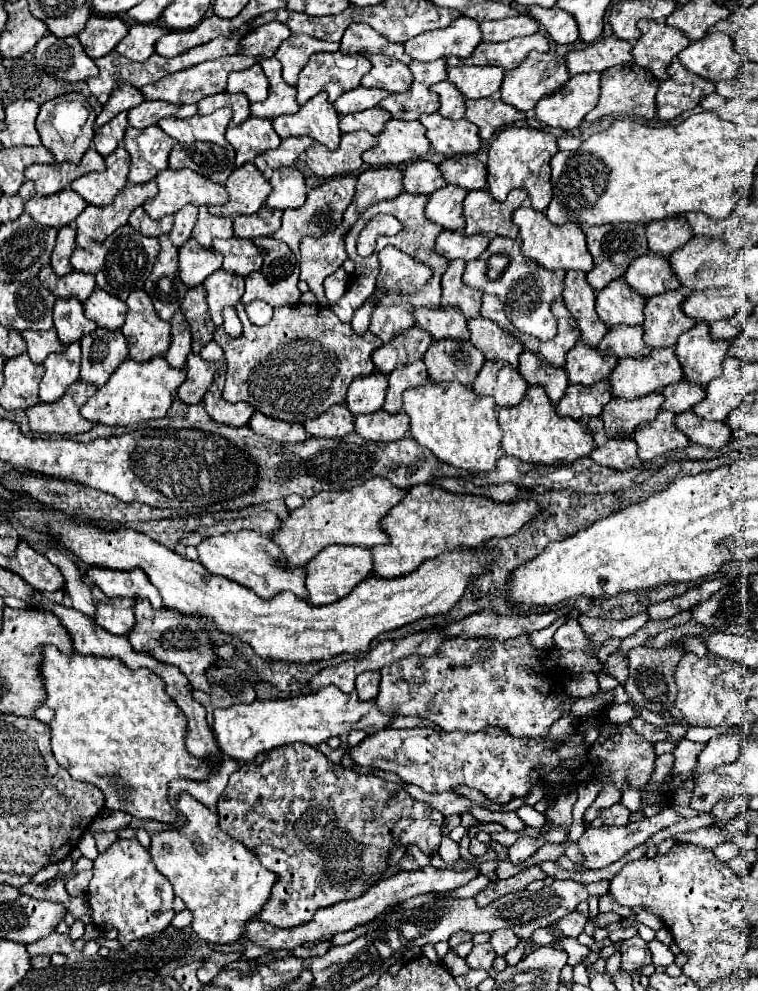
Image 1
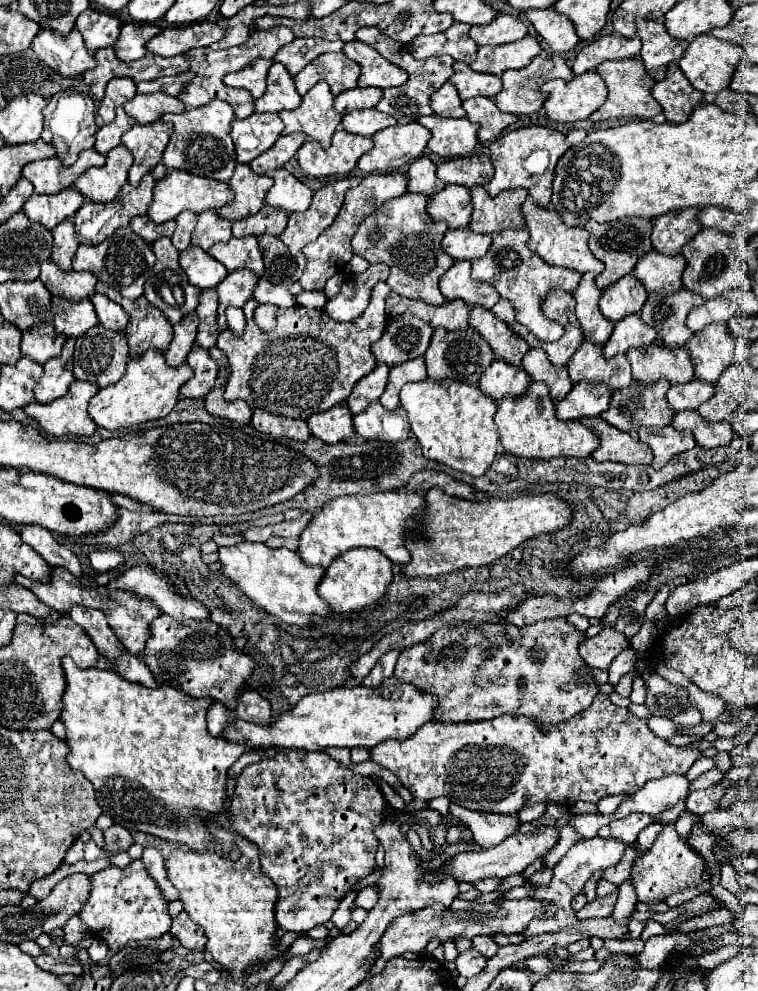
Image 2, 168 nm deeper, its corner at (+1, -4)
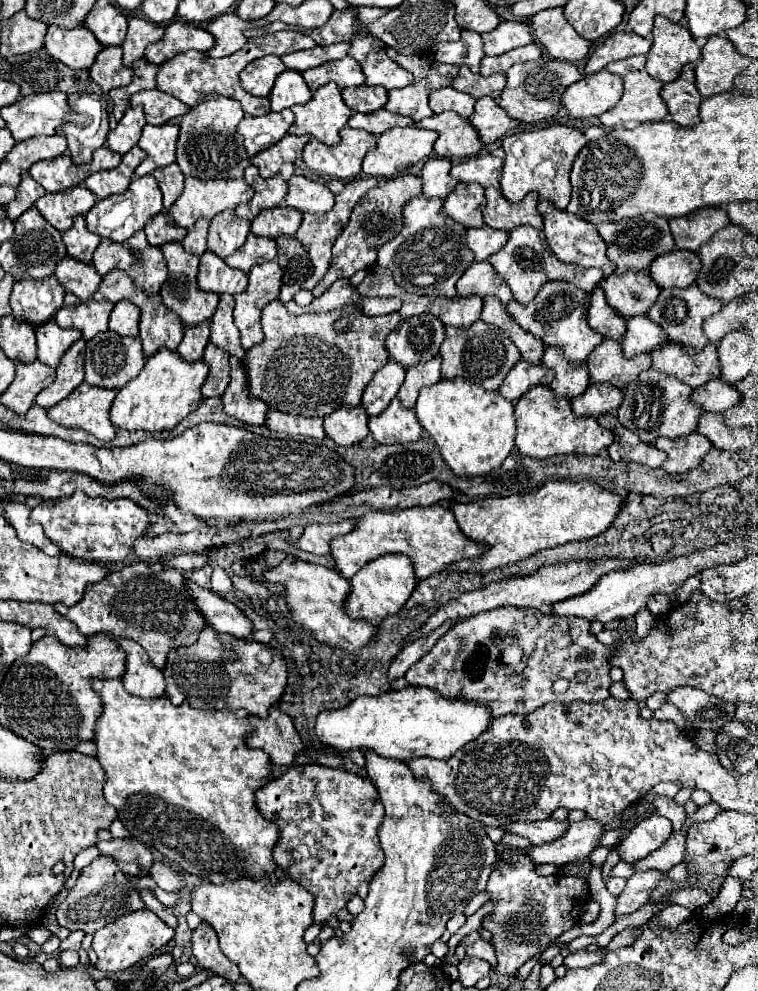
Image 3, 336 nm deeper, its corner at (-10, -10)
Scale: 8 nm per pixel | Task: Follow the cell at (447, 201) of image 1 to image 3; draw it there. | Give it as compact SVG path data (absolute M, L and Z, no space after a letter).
M457 183L455 191L443 199L443 211L459 221L461 225L469 227L483 227L481 209L485 205L483 187L475 183Z

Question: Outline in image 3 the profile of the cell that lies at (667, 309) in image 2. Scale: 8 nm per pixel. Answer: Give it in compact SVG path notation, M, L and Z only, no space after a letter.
M697 283L689 285L687 289L667 287L667 289L661 289L657 303L649 311L649 319L655 321L659 327L663 327L663 331L669 335L669 339L673 343L703 349L709 343L709 339L703 335L703 321L707 317L719 313L721 307L723 307L723 303L719 303L719 299L713 299L713 297L705 295L703 291L699 291Z

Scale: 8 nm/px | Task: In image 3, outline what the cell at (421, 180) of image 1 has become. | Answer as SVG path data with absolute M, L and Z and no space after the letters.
M429 159L421 169L423 179L423 195L427 199L439 197L445 199L457 185L457 181L449 175L451 161L449 159Z

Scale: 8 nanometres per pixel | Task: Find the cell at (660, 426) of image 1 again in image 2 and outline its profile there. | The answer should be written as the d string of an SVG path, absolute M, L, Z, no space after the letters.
M670 425L660 427L660 429L640 427L636 433L642 443L648 443L652 447L652 453L654 453L652 467L654 469L662 469L674 455L688 451L696 445L690 431L676 431Z

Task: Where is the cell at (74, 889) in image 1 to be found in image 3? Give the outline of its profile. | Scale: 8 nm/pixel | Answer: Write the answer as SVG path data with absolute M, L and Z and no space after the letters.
M99 855L91 865L87 865L81 871L77 885L69 891L67 899L57 907L57 923L69 931L81 929L83 933L93 935L99 927L105 927L107 923L115 921L115 917L139 909L145 909L145 903L129 883L129 879L123 875L123 871L117 867L115 859Z

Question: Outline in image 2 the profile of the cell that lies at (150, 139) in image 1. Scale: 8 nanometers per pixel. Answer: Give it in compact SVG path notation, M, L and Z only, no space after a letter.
M160 121L148 125L134 125L128 133L122 135L122 145L130 149L134 165L130 167L128 179L132 185L140 183L144 175L152 171L152 165L162 161L162 153L170 141L172 125Z

